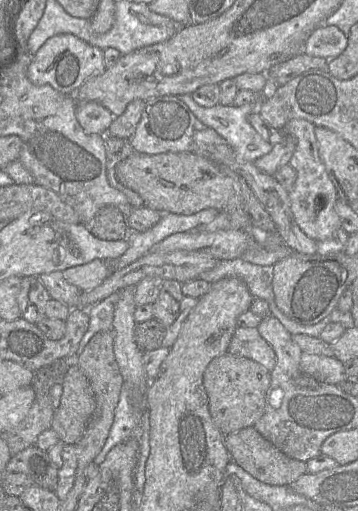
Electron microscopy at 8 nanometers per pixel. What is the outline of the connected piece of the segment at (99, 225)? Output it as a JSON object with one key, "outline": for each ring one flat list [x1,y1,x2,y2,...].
{"outline":[[115,206,100,209,88,226,95,237,107,241,124,240,131,233,126,217]]}

